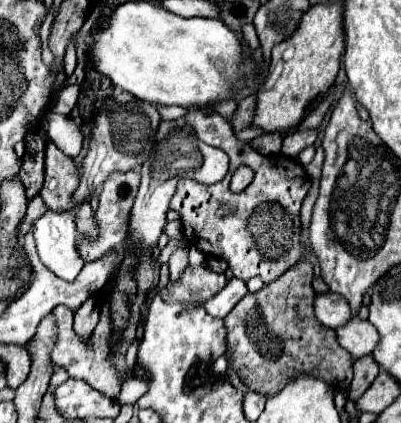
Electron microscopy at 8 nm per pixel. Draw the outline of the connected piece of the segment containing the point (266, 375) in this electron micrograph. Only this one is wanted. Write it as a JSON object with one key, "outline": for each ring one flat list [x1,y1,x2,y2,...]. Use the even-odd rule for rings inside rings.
{"outline":[[300,261,258,293,248,293,230,315,224,317,226,341,232,347,232,367,252,391,274,395,298,373,314,373,330,383,338,379,350,383,352,357,338,345,336,333,318,323,314,315,316,293,312,289,312,279,312,265]]}

